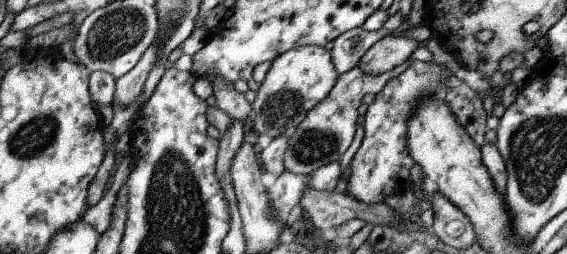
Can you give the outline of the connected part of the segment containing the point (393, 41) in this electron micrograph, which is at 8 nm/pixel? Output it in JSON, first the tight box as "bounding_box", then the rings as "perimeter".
{"bounding_box":[358,35,417,75],"perimeter":[[[387,35],[378,40],[361,57],[358,66],[366,75],[380,75],[403,64],[417,49],[417,41]]]}

